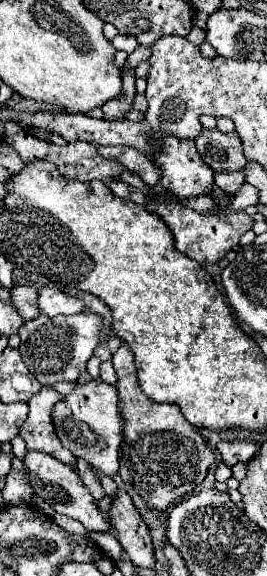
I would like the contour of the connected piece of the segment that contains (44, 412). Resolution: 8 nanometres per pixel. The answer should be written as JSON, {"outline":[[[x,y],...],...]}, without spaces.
{"outline":[[[42,387],[42,391],[28,401],[30,413],[20,429],[20,437],[26,441],[28,451],[42,451],[66,465],[74,465],[76,457],[72,455],[72,451],[62,447],[52,423],[52,409],[62,399],[64,395],[56,393],[50,387]]]}

